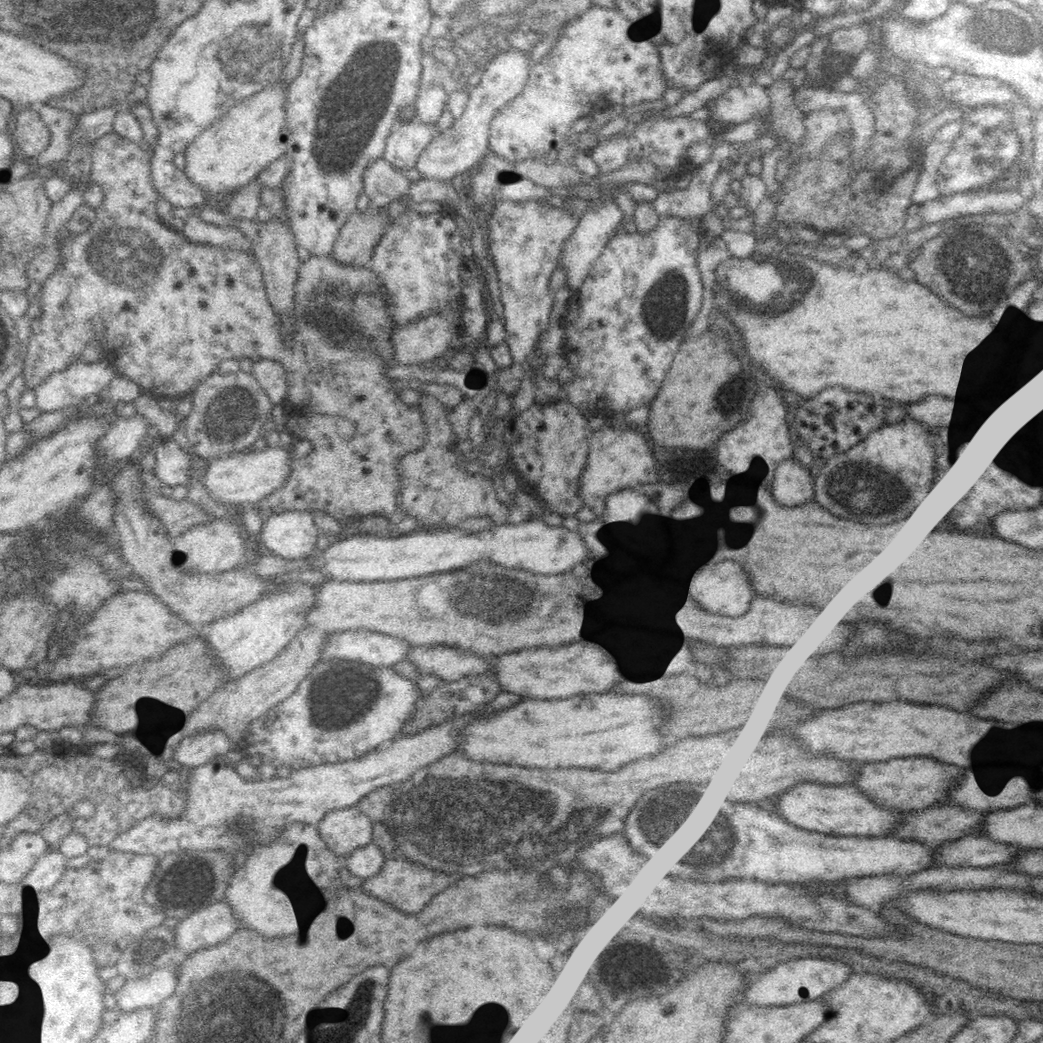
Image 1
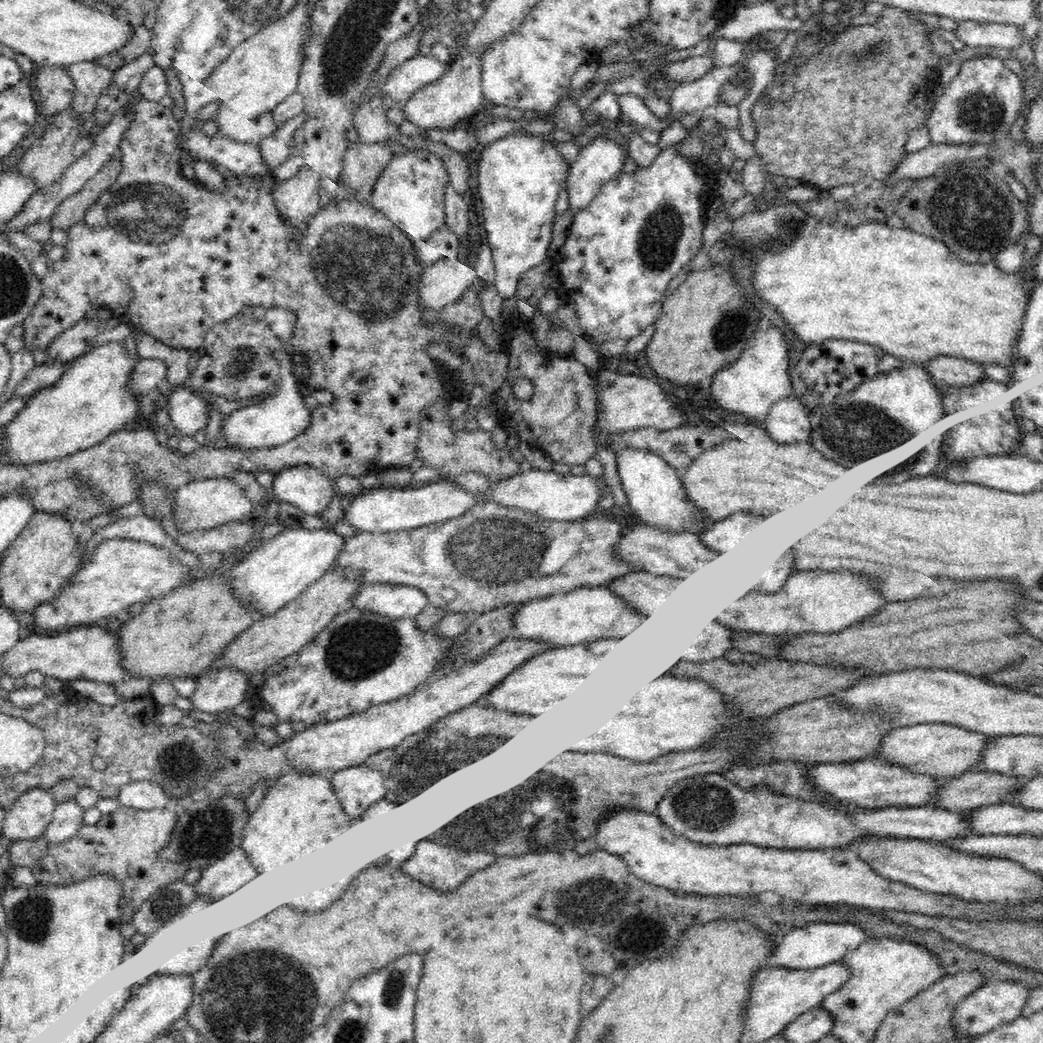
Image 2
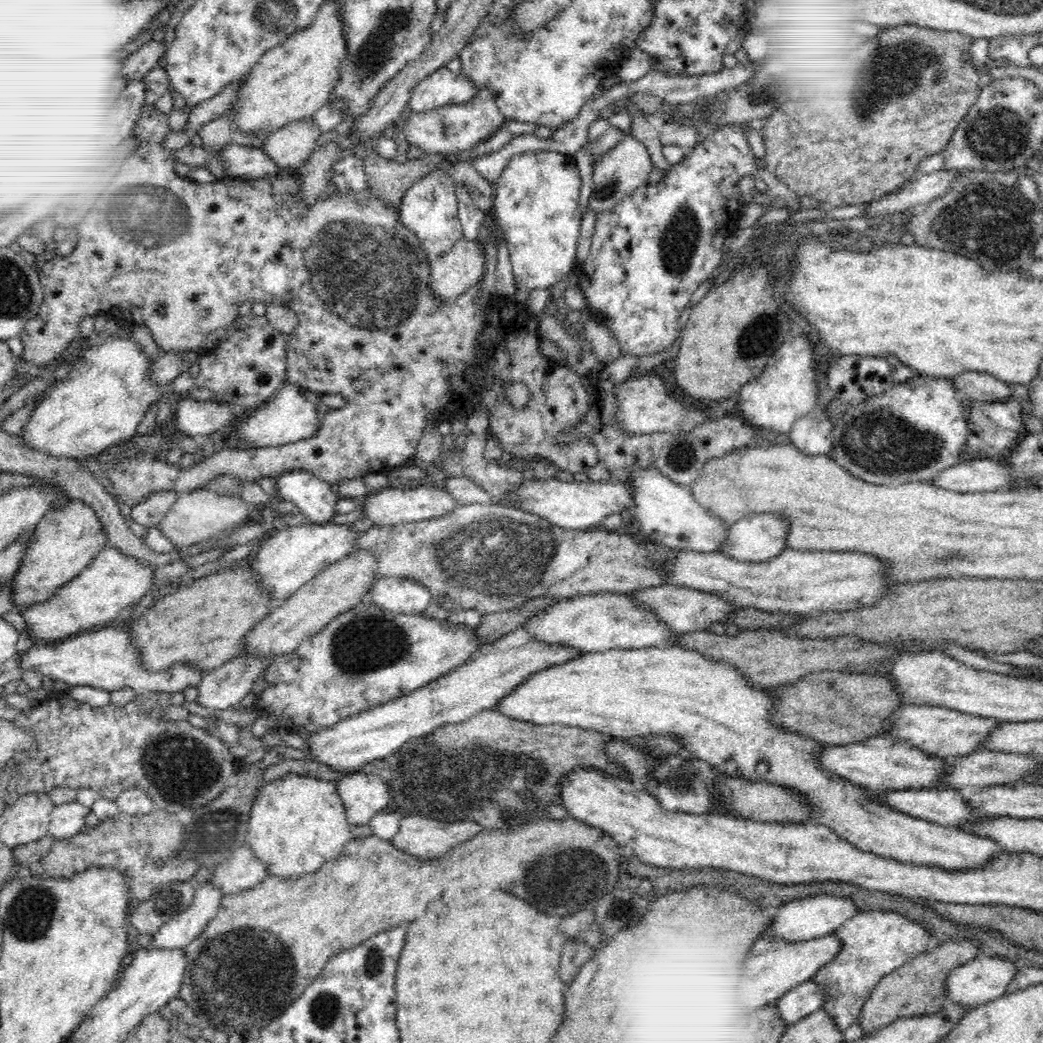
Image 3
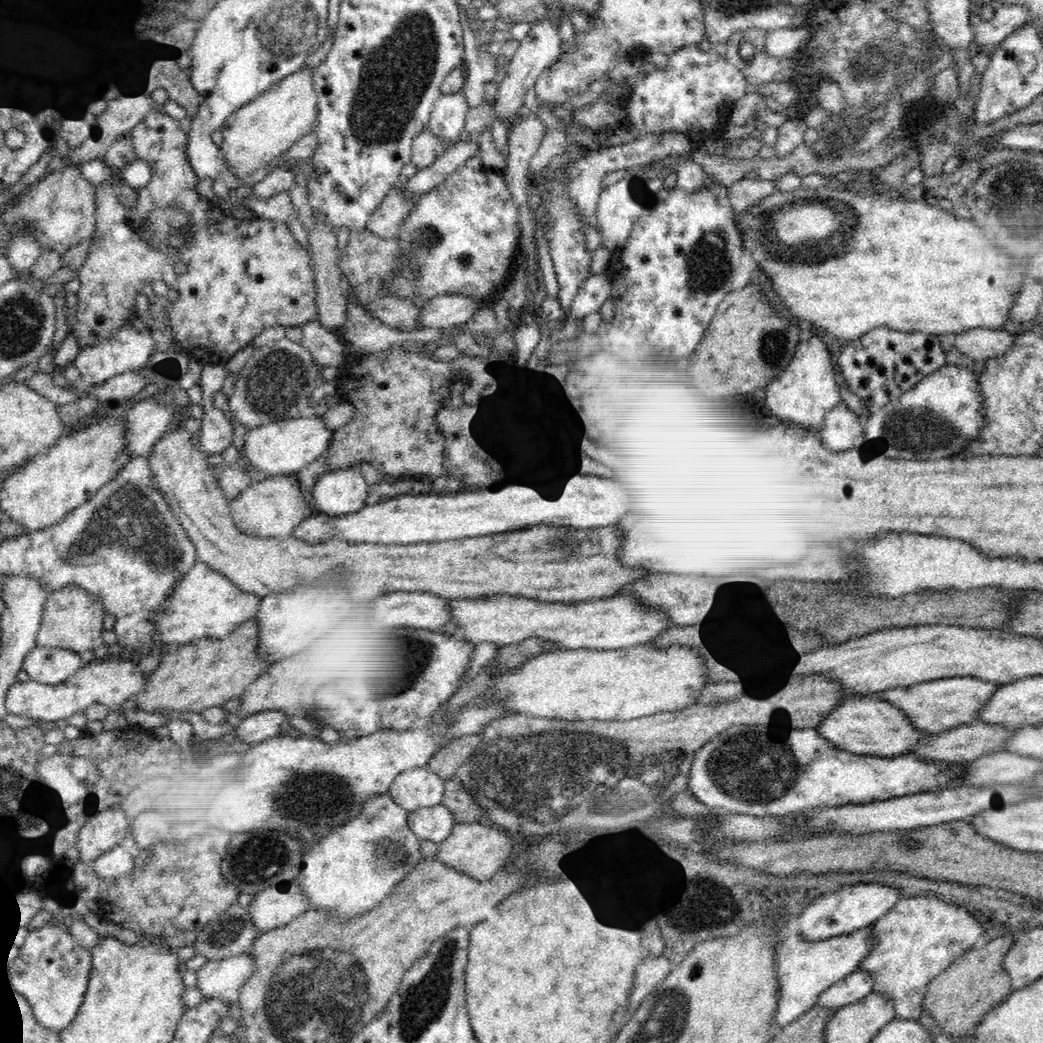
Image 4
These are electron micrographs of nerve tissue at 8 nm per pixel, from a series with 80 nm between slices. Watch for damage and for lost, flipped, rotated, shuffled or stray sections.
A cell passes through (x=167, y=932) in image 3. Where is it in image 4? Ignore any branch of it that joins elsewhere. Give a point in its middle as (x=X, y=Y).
(x=216, y=980)

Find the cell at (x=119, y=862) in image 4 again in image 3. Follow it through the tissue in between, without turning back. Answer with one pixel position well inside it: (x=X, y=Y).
(x=67, y=820)

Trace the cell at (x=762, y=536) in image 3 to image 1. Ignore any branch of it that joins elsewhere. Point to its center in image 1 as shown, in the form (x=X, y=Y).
(x=724, y=589)

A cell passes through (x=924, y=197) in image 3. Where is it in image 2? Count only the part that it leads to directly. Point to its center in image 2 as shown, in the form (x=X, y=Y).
(x=921, y=165)

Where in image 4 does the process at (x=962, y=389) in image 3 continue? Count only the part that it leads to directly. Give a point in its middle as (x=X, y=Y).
(x=975, y=344)

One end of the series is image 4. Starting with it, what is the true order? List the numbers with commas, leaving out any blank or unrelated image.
4, 1, 2, 3

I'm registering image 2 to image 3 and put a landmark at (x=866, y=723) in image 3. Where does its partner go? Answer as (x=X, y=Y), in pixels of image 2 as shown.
(x=885, y=743)

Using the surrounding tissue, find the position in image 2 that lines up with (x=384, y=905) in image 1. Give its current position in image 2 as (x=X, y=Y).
(x=411, y=889)

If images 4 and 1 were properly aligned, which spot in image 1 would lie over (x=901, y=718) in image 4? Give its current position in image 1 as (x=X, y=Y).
(x=845, y=795)

